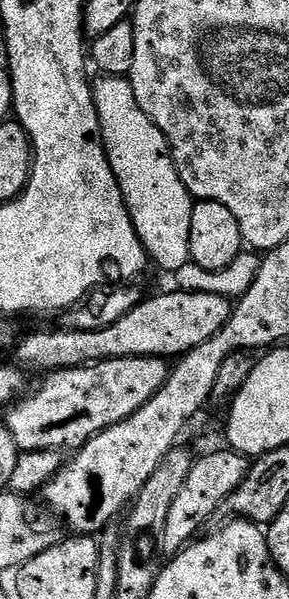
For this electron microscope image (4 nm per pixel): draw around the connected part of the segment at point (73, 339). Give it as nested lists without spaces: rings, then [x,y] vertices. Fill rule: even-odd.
[[[177,288],[171,290],[171,294],[158,294],[155,298],[147,297],[139,302],[136,308],[132,308],[132,312],[128,312],[123,318],[116,320],[116,324],[112,324],[108,328],[100,328],[99,330],[61,328],[62,330],[40,330],[36,334],[30,334],[23,342],[21,339],[17,343],[17,365],[27,371],[46,370],[45,372],[53,372],[55,370],[73,370],[75,366],[89,366],[109,358],[177,360],[192,348],[204,344],[204,340],[212,340],[212,336],[216,336],[228,324],[232,309],[231,299],[224,296],[212,296],[208,292],[188,292]]]

